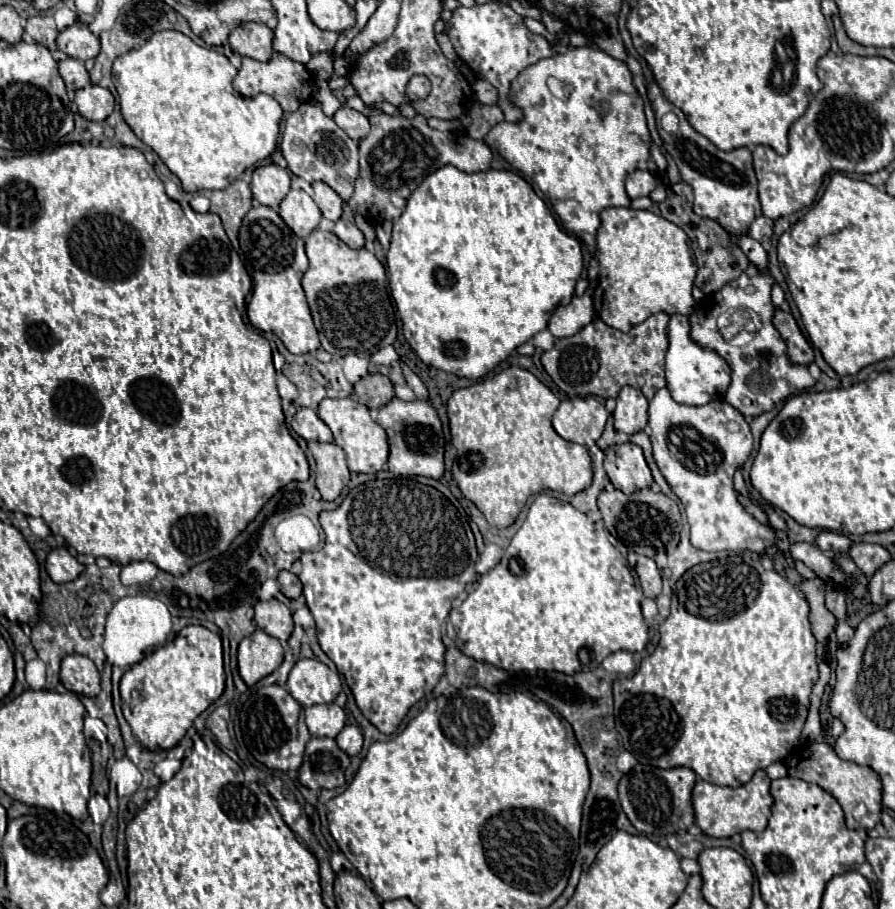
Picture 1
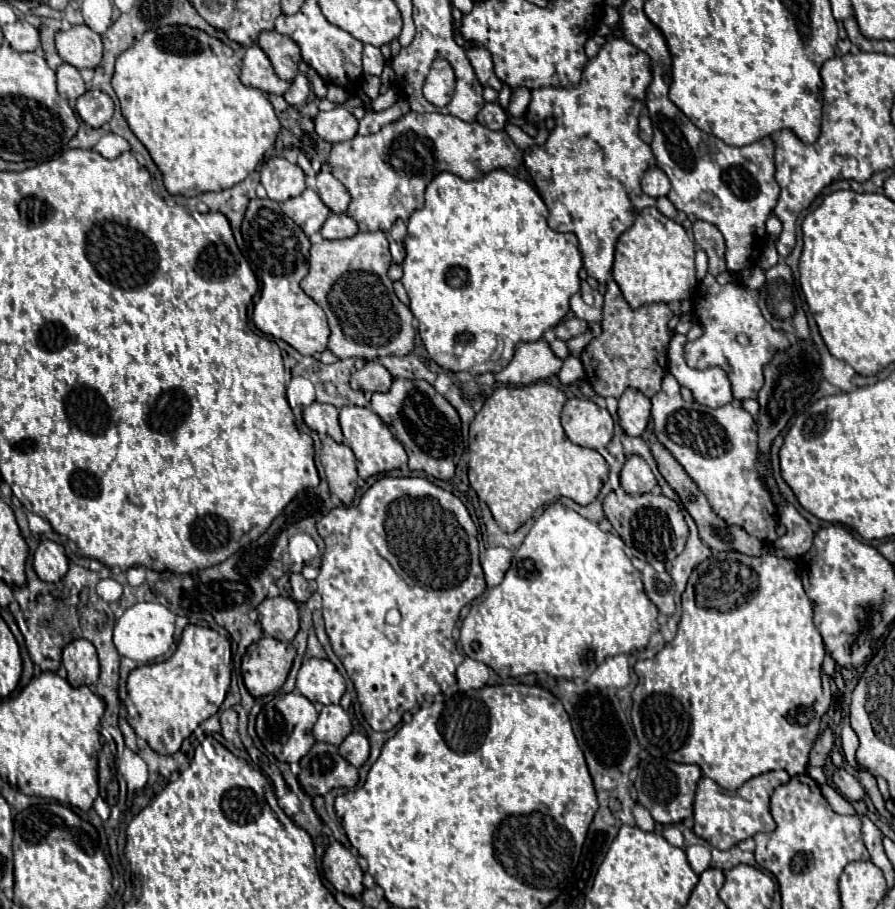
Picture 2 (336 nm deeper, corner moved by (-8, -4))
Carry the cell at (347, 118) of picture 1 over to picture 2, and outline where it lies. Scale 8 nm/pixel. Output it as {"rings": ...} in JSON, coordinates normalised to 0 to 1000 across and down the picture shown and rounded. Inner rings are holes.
{"rings":[[[377,118],[370,122],[359,122],[352,129],[354,149],[368,157],[394,153],[399,149],[399,138],[401,138],[401,133],[397,131],[397,127],[383,118]]]}

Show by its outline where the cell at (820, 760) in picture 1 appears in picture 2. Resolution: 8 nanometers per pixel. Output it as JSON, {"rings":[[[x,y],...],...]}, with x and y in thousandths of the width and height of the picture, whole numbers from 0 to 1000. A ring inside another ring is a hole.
{"rings":[[[937,844],[933,850],[931,850],[931,861],[935,866],[935,870],[946,879],[946,881],[962,881],[969,872],[964,868],[964,864],[958,859],[958,855],[946,848],[944,844]]]}

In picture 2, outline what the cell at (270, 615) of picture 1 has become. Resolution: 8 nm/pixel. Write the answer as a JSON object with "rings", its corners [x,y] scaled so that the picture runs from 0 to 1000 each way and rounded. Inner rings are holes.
{"rings":[[[325,657],[296,659],[287,674],[294,694],[312,705],[327,705],[334,694],[334,672]]]}

